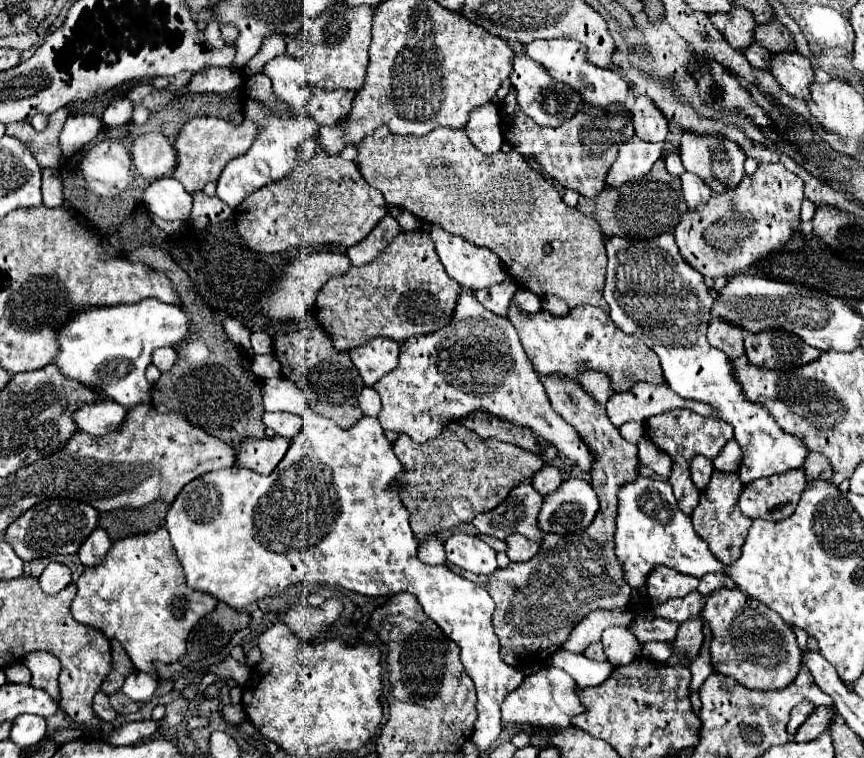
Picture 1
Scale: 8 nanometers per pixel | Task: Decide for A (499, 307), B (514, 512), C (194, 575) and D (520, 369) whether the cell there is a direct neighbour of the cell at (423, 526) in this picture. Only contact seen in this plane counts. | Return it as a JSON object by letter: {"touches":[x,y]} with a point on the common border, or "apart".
{"A":"apart","B":{"touches":[503,501]},"C":{"touches":[408,516]},"D":{"touches":[428,440]}}

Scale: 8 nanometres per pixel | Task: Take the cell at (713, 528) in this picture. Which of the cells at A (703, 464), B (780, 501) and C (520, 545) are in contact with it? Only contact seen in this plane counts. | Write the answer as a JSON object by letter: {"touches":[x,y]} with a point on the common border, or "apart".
{"A":{"touches":[708,480]},"B":{"touches":[738,506]},"C":"apart"}

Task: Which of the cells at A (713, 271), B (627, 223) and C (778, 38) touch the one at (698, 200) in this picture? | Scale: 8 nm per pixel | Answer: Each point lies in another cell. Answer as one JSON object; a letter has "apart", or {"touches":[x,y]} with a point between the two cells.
{"A":{"touches":[701,205]},"B":{"touches":[682,194]},"C":"apart"}

